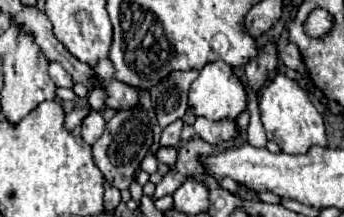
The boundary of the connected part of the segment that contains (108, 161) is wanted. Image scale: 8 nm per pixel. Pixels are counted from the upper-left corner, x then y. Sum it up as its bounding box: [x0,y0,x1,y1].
[93,106,153,190]

